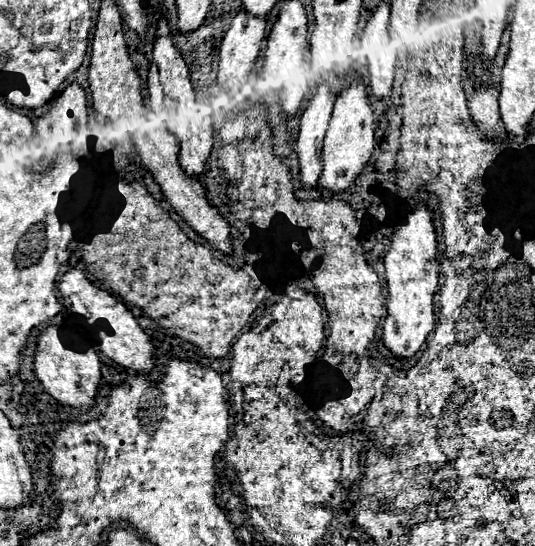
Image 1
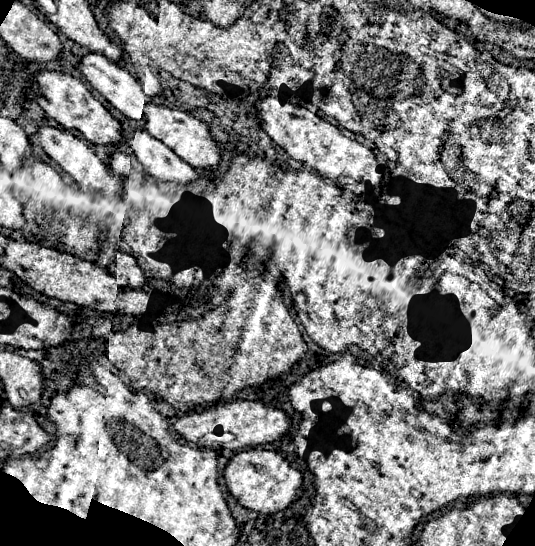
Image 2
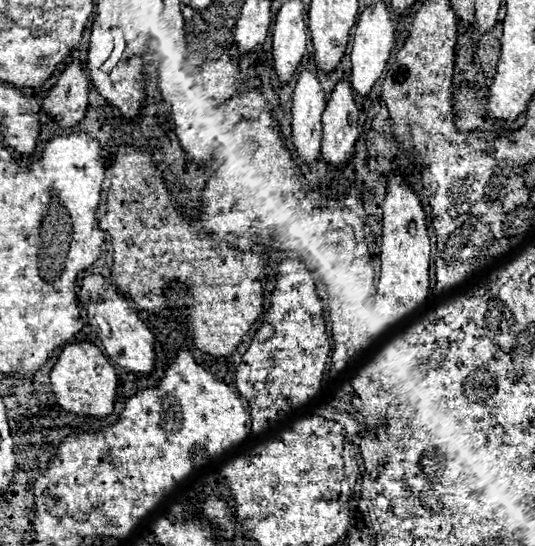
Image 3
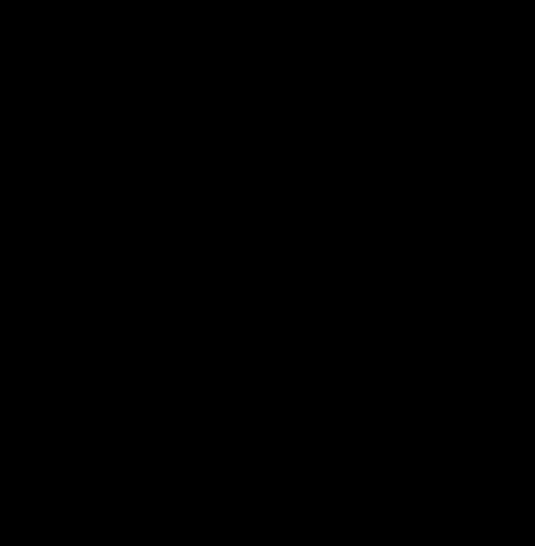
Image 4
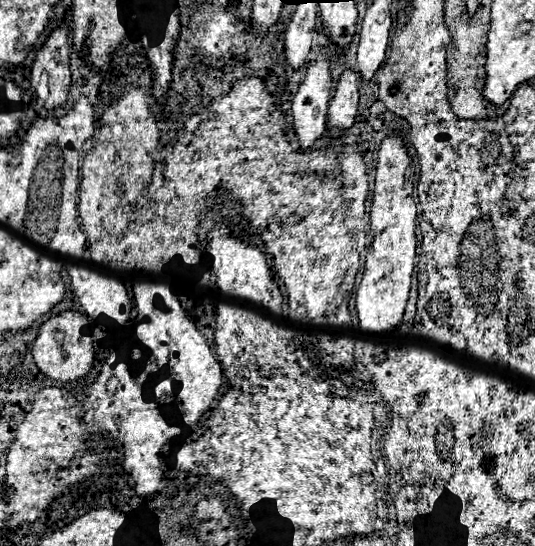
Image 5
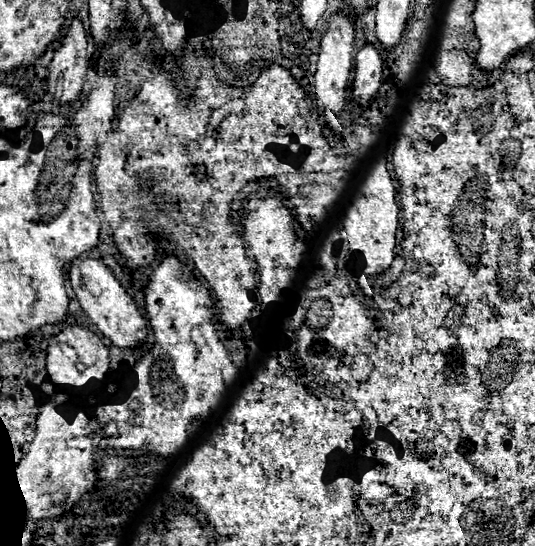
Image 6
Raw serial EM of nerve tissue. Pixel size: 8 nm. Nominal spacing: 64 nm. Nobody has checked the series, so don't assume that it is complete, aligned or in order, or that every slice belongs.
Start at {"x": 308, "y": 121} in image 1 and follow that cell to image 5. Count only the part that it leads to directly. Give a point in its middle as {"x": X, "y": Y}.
{"x": 310, "y": 102}

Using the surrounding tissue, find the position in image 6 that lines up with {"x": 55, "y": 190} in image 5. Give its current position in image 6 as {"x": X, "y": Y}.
{"x": 64, "y": 184}

